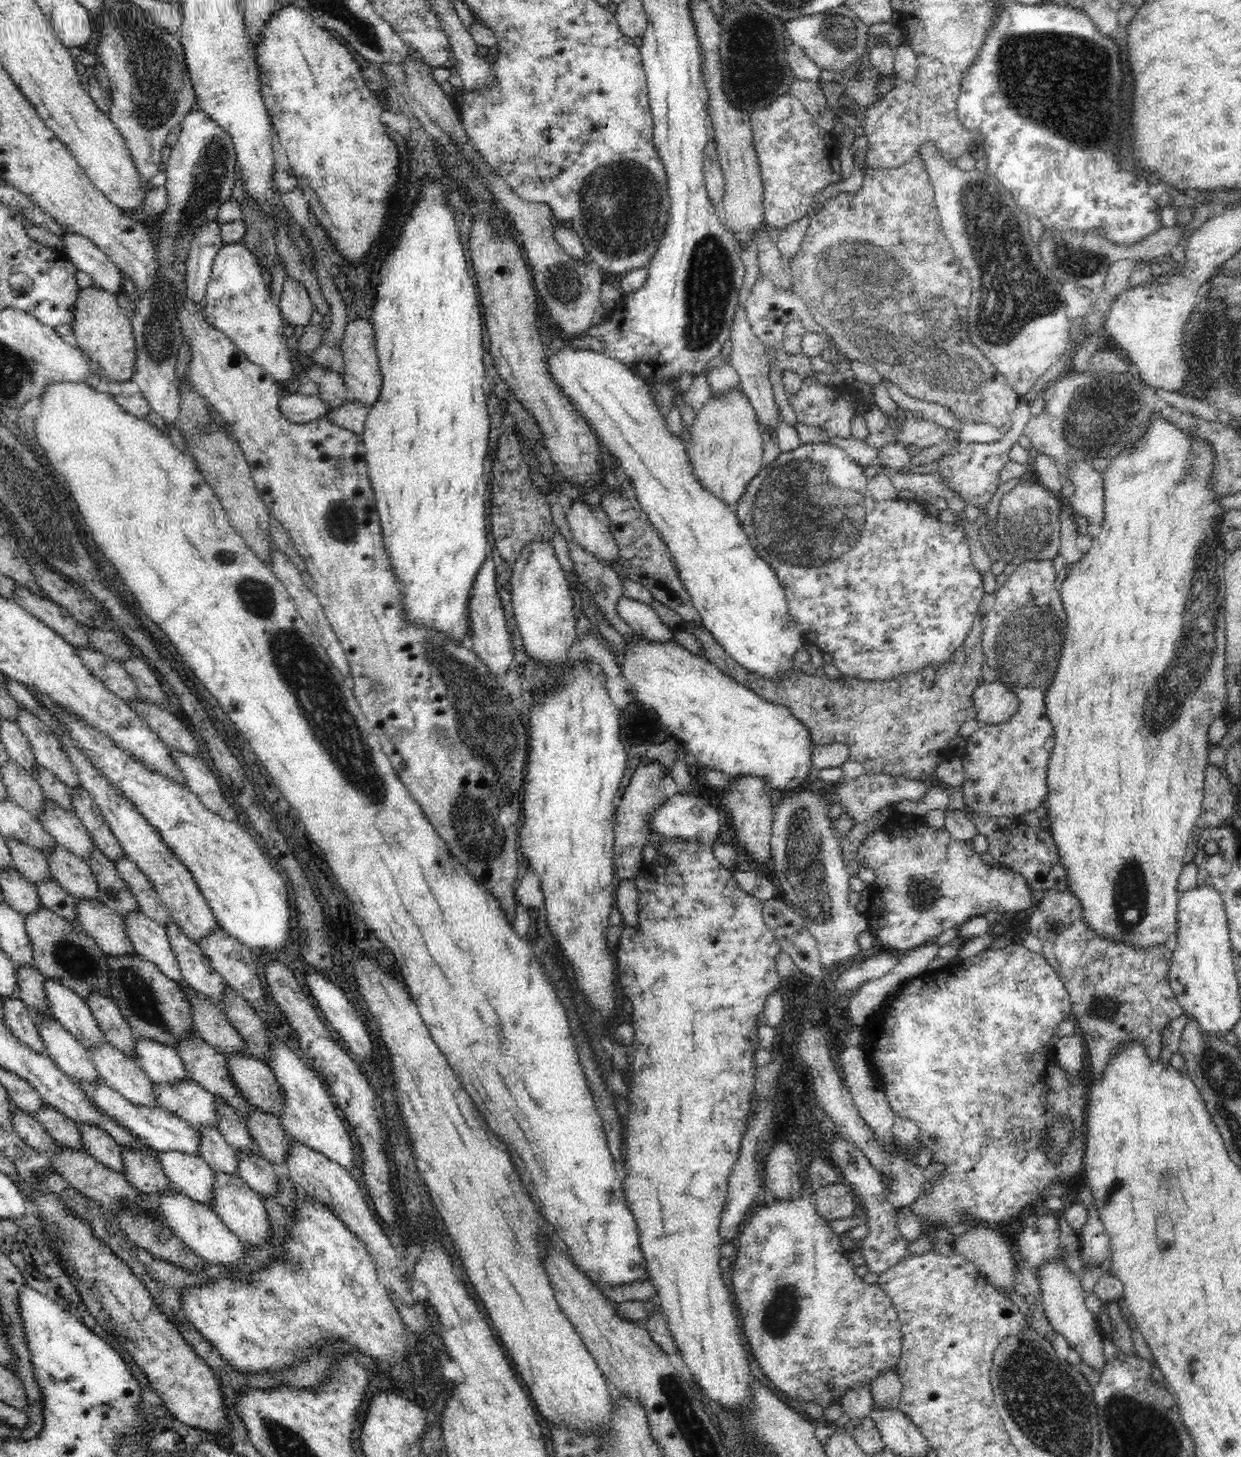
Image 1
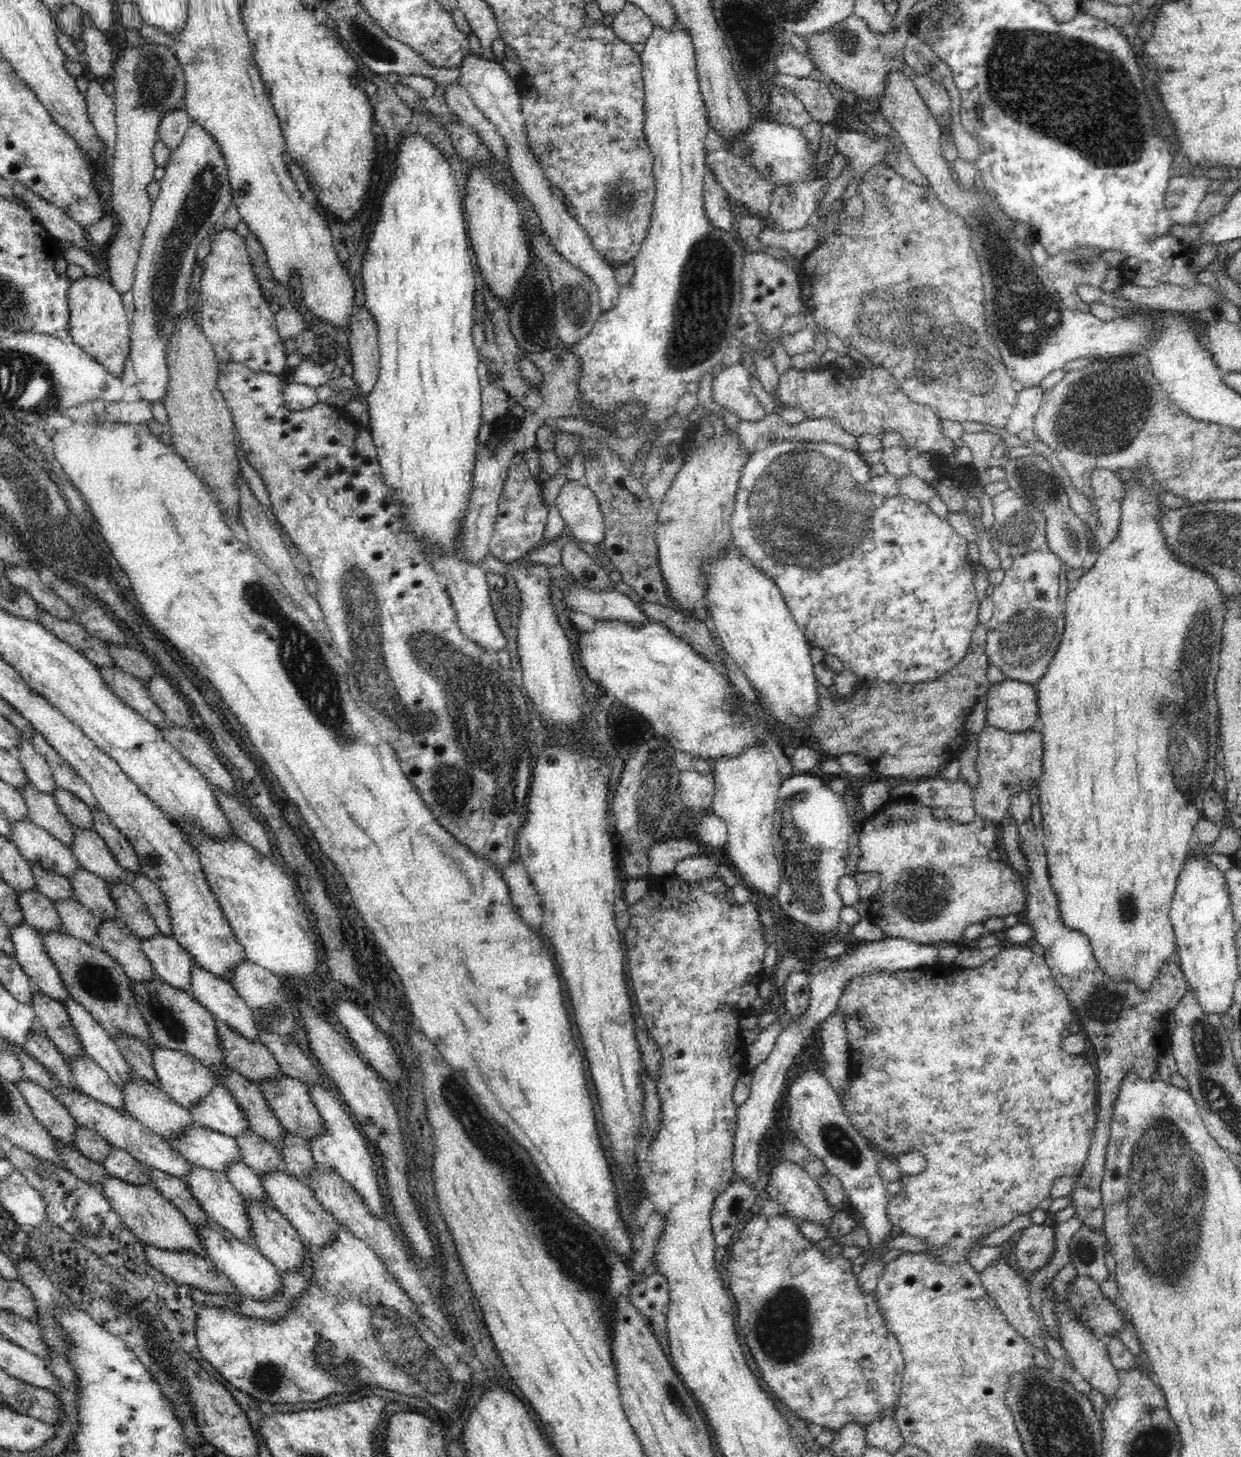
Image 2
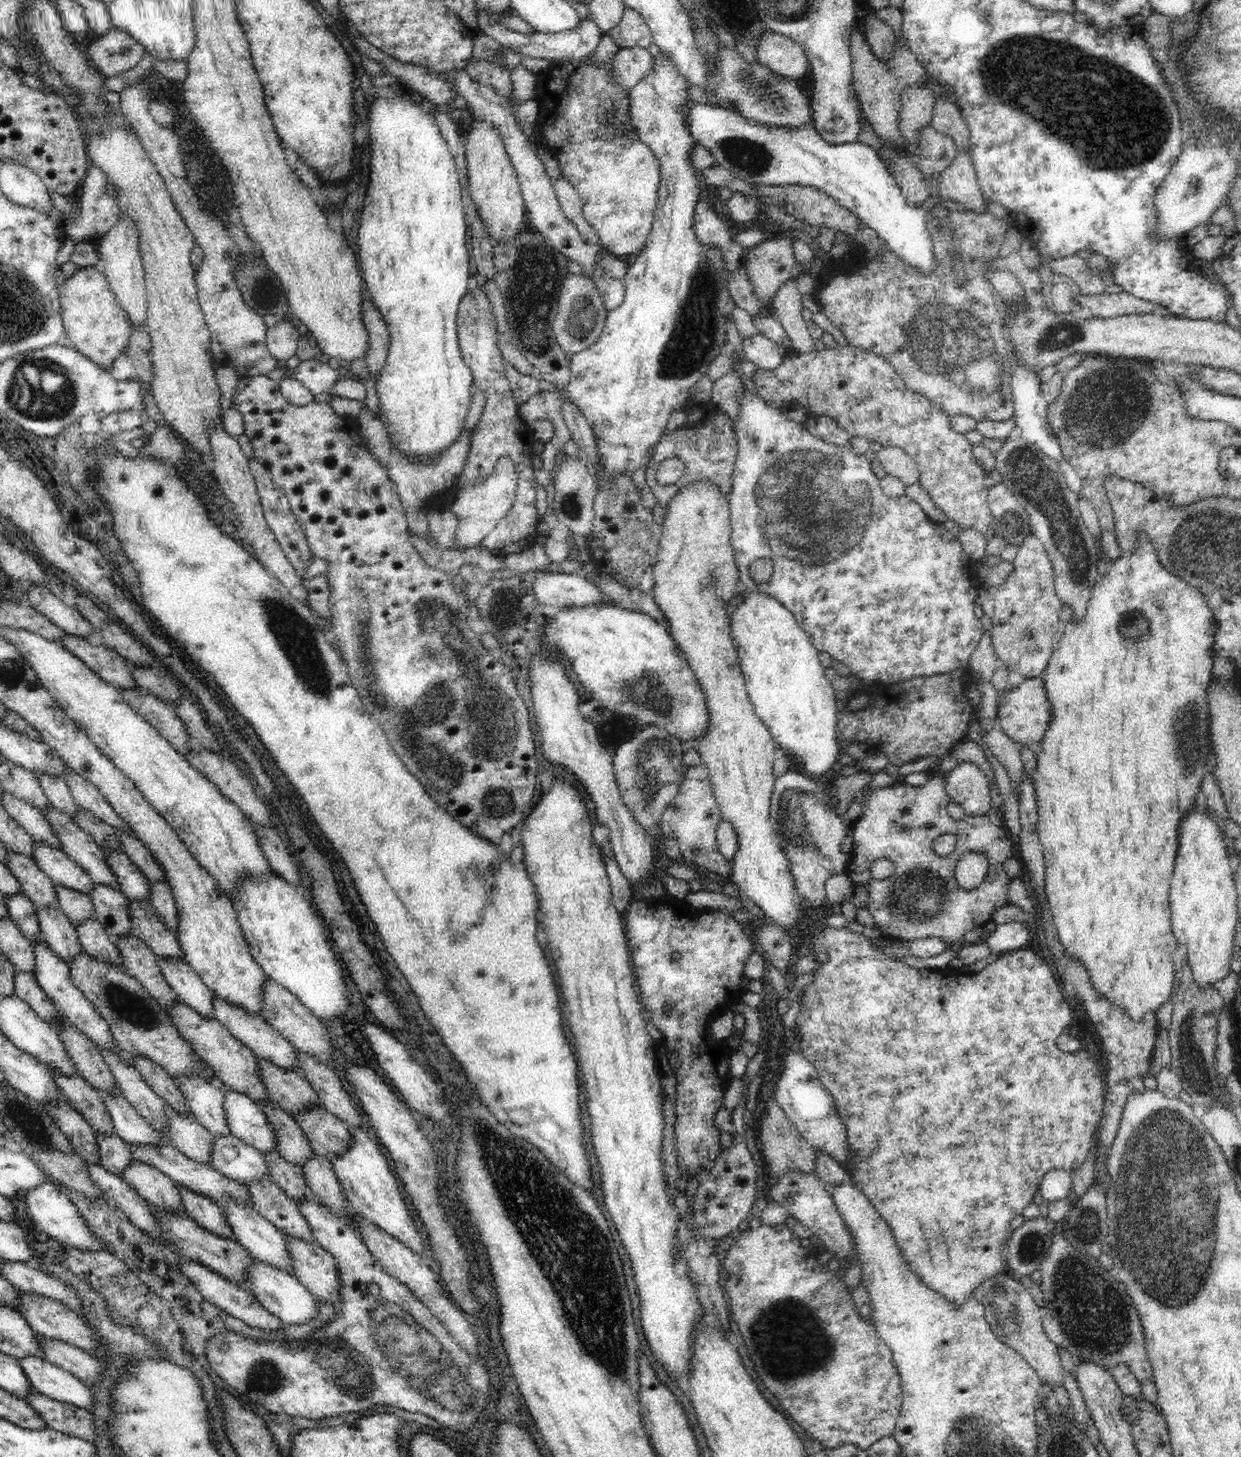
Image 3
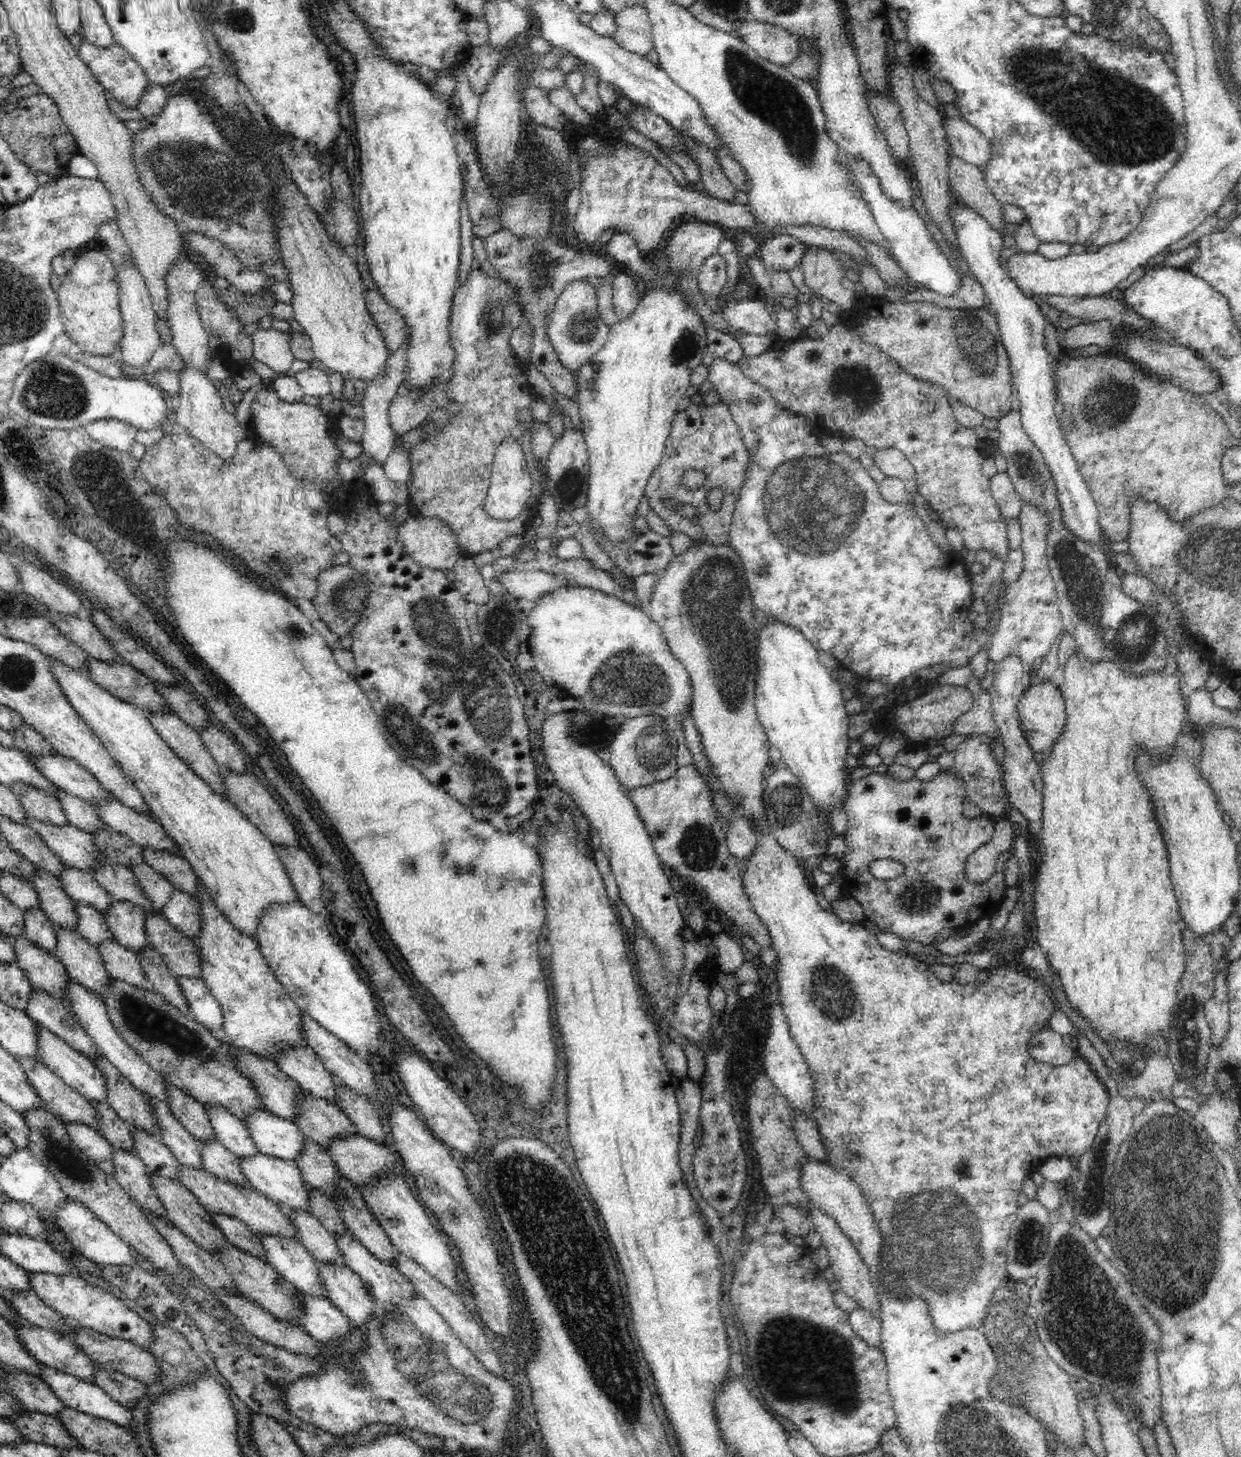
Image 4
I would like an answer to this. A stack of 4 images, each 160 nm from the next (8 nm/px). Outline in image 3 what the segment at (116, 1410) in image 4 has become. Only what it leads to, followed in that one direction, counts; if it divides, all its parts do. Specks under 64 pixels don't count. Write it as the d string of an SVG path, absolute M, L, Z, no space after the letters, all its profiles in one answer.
M24 1356L18 1361L37 1392L84 1410L94 1408L94 1391L71 1372L44 1360L42 1356Z

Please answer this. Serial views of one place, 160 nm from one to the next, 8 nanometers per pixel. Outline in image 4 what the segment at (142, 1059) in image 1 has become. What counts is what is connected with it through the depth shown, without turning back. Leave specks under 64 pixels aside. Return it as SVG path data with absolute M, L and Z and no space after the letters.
M219 1104L204 1106L208 1121L212 1123L215 1139L237 1157L246 1158L258 1154L258 1147L254 1145L248 1133L248 1127L239 1118L230 1114Z

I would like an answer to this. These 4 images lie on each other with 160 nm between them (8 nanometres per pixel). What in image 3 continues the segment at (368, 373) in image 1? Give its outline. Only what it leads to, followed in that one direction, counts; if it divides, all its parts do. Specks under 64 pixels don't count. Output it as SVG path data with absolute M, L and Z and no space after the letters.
M371 300L362 301L362 321L366 325L370 347L364 360L369 368L374 382L378 378L389 354L390 329L386 325L386 319L378 311L378 307Z

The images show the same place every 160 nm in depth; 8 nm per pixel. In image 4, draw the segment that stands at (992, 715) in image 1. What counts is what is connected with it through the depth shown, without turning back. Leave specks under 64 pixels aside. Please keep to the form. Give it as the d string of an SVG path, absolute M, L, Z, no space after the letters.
M1048 680L1026 688L1019 701L1017 714L1020 716L1021 730L1025 733L1033 752L1046 754L1064 733L1067 722L1064 696L1061 689Z

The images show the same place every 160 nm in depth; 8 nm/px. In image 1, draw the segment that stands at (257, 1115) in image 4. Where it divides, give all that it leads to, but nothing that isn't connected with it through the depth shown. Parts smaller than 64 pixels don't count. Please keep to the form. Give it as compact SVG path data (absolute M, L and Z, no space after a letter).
M192 1080L153 1085L158 1106L183 1118L194 1128L209 1126L218 1129L214 1093Z

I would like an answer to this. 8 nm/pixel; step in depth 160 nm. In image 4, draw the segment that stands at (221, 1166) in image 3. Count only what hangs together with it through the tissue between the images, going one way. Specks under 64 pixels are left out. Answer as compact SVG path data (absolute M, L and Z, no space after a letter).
M261 1152L246 1158L239 1157L239 1159L242 1173L246 1176L251 1187L281 1207L292 1209L292 1211L310 1213L309 1203L311 1202L311 1197L309 1196L309 1186L302 1179L302 1174L300 1173L300 1168L296 1165L296 1161L272 1158Z

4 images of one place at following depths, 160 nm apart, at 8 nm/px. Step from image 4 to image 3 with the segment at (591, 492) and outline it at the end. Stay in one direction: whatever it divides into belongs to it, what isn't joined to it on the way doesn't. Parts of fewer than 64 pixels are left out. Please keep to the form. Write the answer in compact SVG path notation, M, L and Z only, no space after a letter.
M663 52L660 53L662 55L661 61L653 62L650 72L629 90L629 111L632 124L635 126L639 139L653 150L653 153L658 157L658 163L660 163L660 190L658 190L658 209L655 213L655 222L646 245L638 252L638 256L634 258L634 263L629 266L629 270L623 279L625 281L626 293L624 293L622 304L608 312L605 326L602 334L598 336L597 342L592 347L571 356L569 366L570 382L562 388L562 391L566 393L566 397L582 411L586 420L590 423L595 434L595 446L599 450L599 460L601 460L601 465L605 466L603 470L609 476L609 480L614 480L616 476L622 476L622 474L623 476L634 474L642 464L649 462L648 454L651 454L653 446L660 442L664 432L666 432L666 424L668 424L668 418L670 418L672 411L681 408L686 403L686 400L693 392L696 382L706 374L709 364L718 354L723 352L727 344L725 318L730 317L732 310L736 307L733 300L731 300L730 292L728 292L728 284L730 284L731 277L726 275L723 250L708 248L702 245L696 239L696 235L694 235L694 213L696 213L696 205L699 201L698 198L700 198L700 180L702 178L700 177L700 171L695 166L692 166L691 163L691 152L695 142L691 132L688 130L685 119L685 108L687 107L687 102L691 101L688 93L686 93L689 84L681 74L678 74L672 59L669 56L665 56Z

